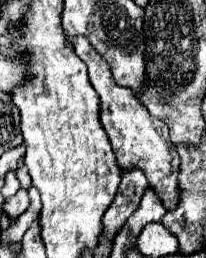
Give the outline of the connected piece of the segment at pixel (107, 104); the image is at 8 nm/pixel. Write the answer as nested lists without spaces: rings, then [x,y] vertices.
[[[84,36],[72,38],[72,44],[74,44],[76,54],[88,66],[90,82],[100,96],[100,122],[110,138],[110,144],[112,144],[112,150],[116,154],[120,168],[140,168],[146,174],[152,190],[156,190],[160,196],[168,196],[168,210],[174,210],[178,206],[180,156],[168,136],[168,132],[170,132],[168,126],[162,120],[150,116],[148,110],[140,104],[140,100],[136,98],[136,94],[130,88],[122,88],[114,82],[114,76],[106,64],[106,60],[92,48],[88,38],[84,38]]]

